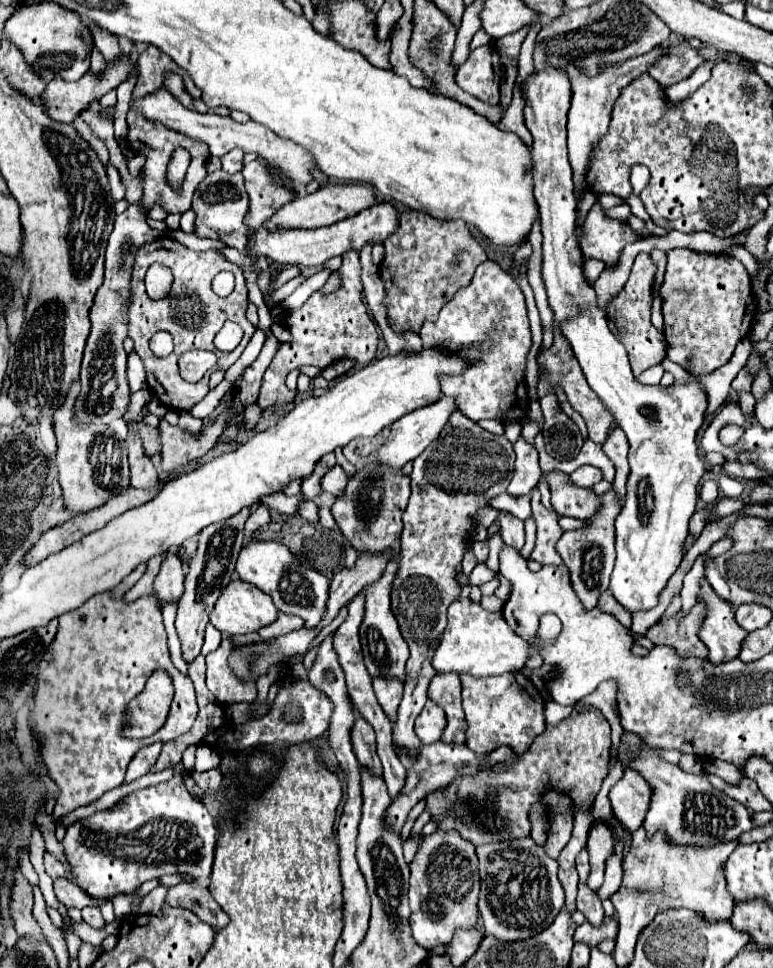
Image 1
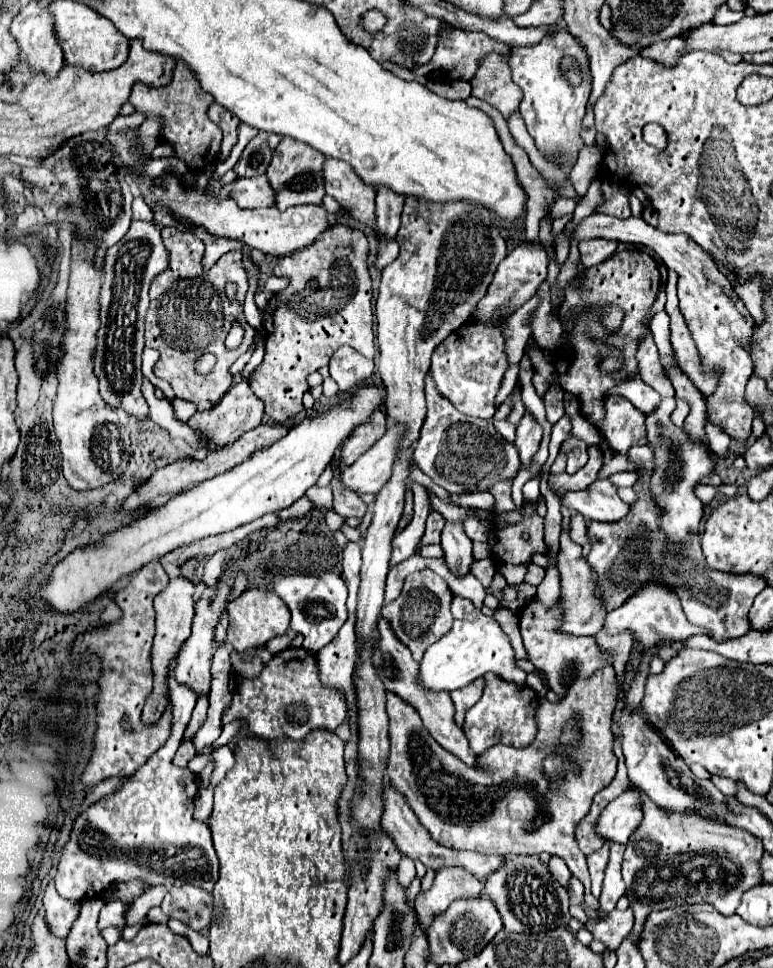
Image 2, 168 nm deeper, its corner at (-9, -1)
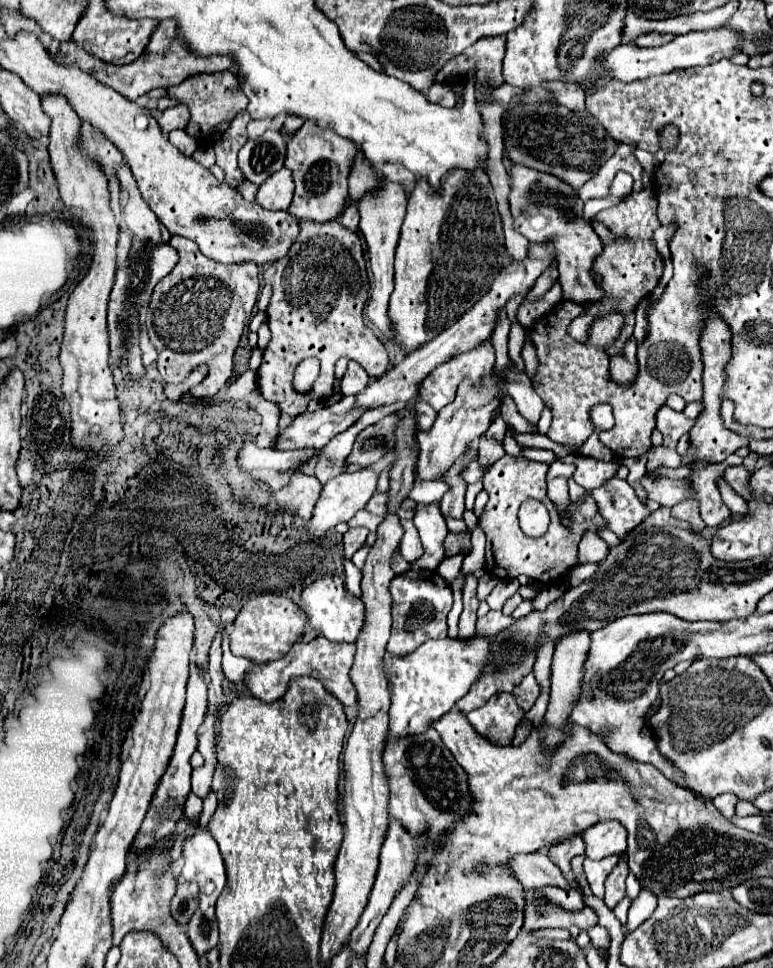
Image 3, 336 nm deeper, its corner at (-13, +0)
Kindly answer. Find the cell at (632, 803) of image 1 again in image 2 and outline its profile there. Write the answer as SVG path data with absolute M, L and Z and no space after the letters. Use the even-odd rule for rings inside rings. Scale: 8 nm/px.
M625 791L601 811L595 823L595 833L605 841L627 843L629 835L635 831L639 823L641 823L639 795L635 791Z

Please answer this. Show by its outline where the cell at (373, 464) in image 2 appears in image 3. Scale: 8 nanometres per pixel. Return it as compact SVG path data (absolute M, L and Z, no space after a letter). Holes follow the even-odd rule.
M367 466L367 468L361 468L357 472L345 472L345 474L339 474L335 476L333 480L329 480L325 486L323 486L323 492L321 492L321 498L313 510L313 518L307 522L307 530L311 534L325 534L329 528L333 528L335 524L339 522L347 522L357 510L365 508L365 504L369 502L369 498L375 494L375 488L377 488L377 472L373 466Z

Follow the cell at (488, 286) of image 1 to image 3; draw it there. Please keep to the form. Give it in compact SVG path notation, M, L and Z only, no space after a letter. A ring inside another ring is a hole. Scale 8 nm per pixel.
M491 340L479 342L475 348L455 354L455 358L439 364L419 388L421 398L431 404L437 412L455 400L457 386L469 378L473 384L483 382L485 376L491 376L495 364L495 350Z

